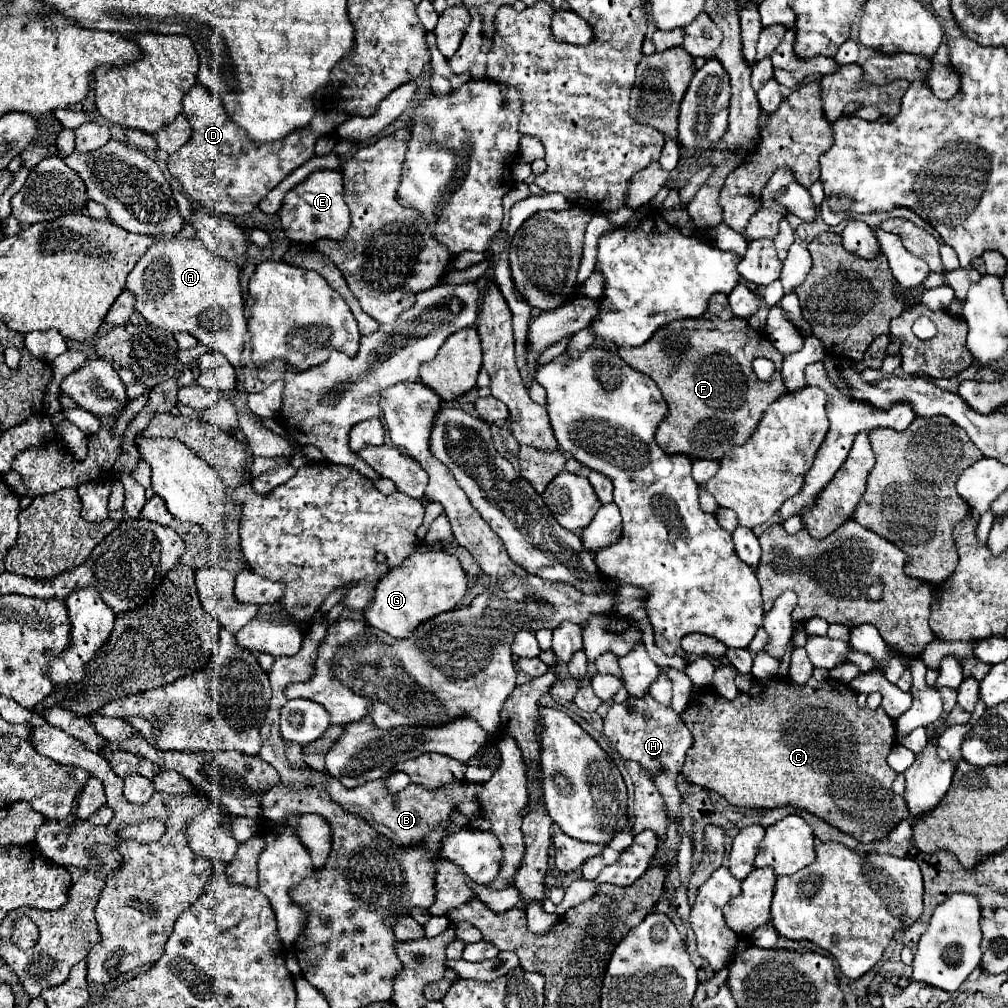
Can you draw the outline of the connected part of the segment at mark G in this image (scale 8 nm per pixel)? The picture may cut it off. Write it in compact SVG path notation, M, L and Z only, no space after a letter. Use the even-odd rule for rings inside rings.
M421 549L411 553L403 565L393 567L387 575L383 575L375 585L375 595L371 605L365 609L365 621L381 629L393 637L405 639L409 637L421 623L427 619L451 611L467 591L467 577L457 561L457 557L435 551L435 549Z

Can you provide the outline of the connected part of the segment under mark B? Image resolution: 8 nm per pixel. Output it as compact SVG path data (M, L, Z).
M501 735L495 747L499 749L503 763L487 783L473 785L467 781L461 781L461 783L455 781L449 785L441 785L437 789L425 789L423 785L411 783L403 791L391 793L387 791L385 779L375 779L361 787L347 789L339 781L329 777L327 793L343 811L365 819L369 825L373 825L373 829L377 829L381 835L391 839L395 845L421 843L423 837L431 833L433 829L437 829L439 823L449 821L449 811L453 807L463 811L463 815L469 819L471 829L491 831L501 841L503 853L505 853L503 869L499 873L499 881L495 881L495 885L491 887L505 889L513 881L519 869L519 863L523 859L523 853L525 853L525 843L523 843L523 833L521 833L521 811L527 805L527 773L525 773L525 765L519 753L519 745L515 745L511 737Z

